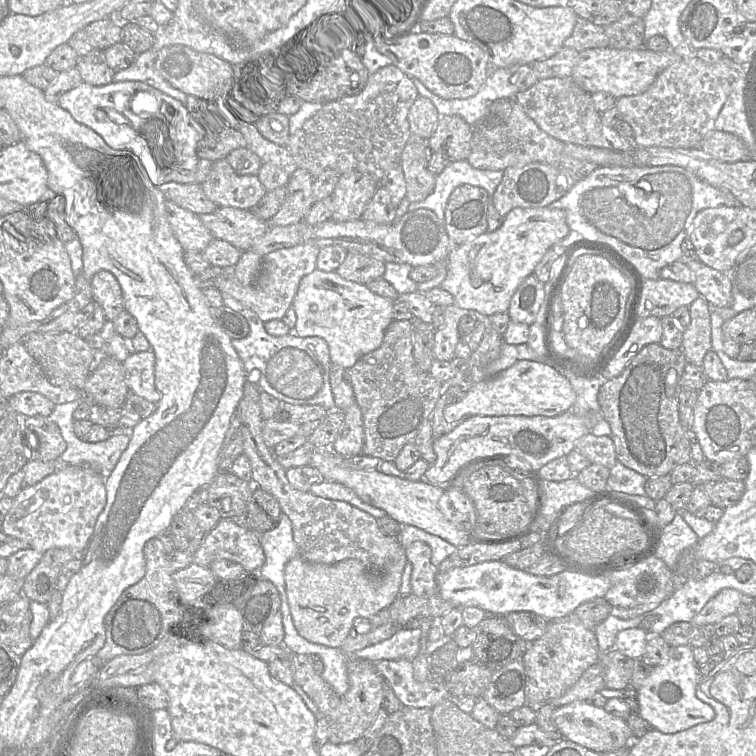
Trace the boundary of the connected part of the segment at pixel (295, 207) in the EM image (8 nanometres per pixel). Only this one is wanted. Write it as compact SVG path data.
M297 168L286 185L284 202L268 221L270 226L287 226L304 219L315 203L312 194L314 177L305 169Z

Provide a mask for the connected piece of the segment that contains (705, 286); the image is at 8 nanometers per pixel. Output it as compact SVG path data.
M685 260L695 275L694 287L713 308L730 307L732 286L726 272L713 269L699 260Z

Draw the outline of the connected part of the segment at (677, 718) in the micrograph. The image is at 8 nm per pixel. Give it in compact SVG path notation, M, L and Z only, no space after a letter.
M690 646L671 647L667 661L655 666L652 673L638 689L639 715L649 722L653 729L673 734L715 718L714 709L697 696L699 668Z

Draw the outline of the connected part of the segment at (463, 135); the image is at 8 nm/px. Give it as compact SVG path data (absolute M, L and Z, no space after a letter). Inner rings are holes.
M441 116L428 140L428 169L439 175L450 163L466 160L471 154L473 127L462 117Z

